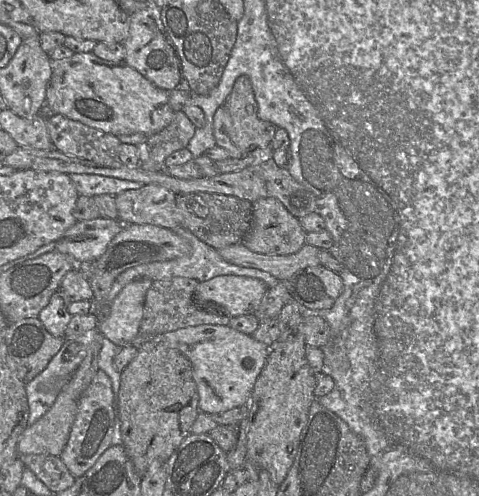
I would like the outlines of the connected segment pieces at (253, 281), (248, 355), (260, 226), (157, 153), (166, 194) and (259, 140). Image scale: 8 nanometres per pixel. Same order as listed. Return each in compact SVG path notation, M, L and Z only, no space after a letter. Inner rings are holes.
M220 275L199 282L193 301L206 311L217 311L217 314L233 318L255 314L267 289L267 285L257 278Z
M229 325L190 326L152 337L161 337L162 341L189 360L197 388L198 409L207 415L247 406L270 350L252 335L239 332Z
M260 198L252 203L253 222L243 243L253 252L268 255L289 255L305 243L306 231L276 198Z
M182 111L173 112L171 122L161 131L147 136L149 157L140 162L147 171L163 171L165 159L173 152L187 147L196 127Z
M144 184L138 189L128 189L115 196L118 220L122 224L152 224L173 229L180 224L176 207L176 194L158 184Z
M239 76L224 104L230 120L230 138L243 155L255 149L271 148L276 125L258 116L257 102L250 78Z

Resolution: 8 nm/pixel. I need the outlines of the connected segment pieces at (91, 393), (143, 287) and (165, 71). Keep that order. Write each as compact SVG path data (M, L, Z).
M99 369L90 385L82 393L68 441L60 454L67 469L74 476L83 476L112 444L114 431L113 391L109 377Z
M150 278L129 282L114 299L107 318L98 324L99 332L117 346L131 344L140 333L144 301L152 283Z
M140 9L130 13L128 35L123 41L125 50L124 62L136 69L156 87L171 91L181 81L180 61L166 32L161 32L150 12Z

